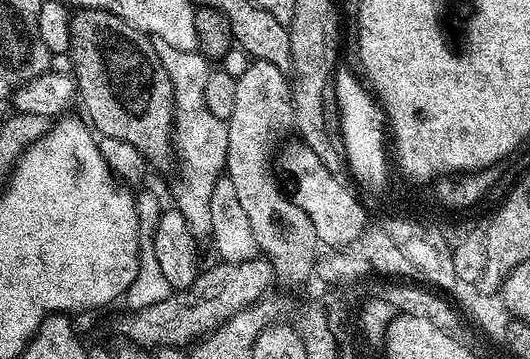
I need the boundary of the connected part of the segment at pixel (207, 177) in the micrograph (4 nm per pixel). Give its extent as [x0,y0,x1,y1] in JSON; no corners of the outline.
[152,38,227,239]

